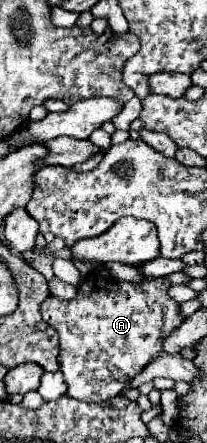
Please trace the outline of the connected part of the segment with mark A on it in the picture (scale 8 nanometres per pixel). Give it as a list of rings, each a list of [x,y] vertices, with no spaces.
[[[87,274],[77,296],[61,302],[49,296],[41,304],[43,320],[59,332],[59,366],[67,380],[67,396],[83,402],[115,398],[143,368],[163,352],[163,340],[185,320],[179,302],[169,298],[167,278],[145,278],[139,284]]]

